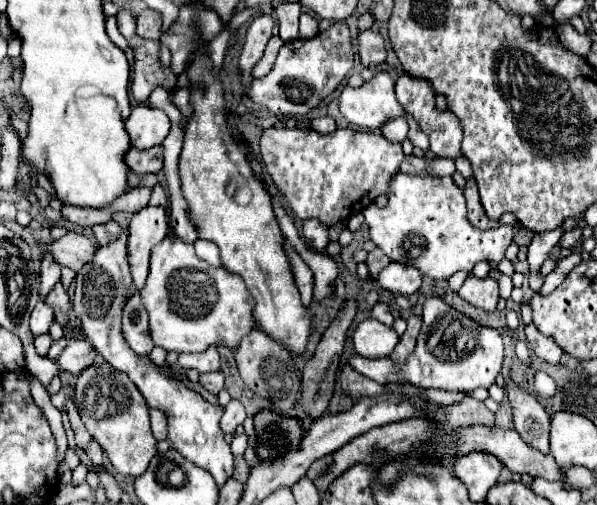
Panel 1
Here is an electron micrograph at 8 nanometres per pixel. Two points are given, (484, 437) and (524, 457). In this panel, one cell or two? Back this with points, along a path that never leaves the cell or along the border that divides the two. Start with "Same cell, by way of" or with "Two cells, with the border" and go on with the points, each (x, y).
Same cell, by way of (504, 445)

